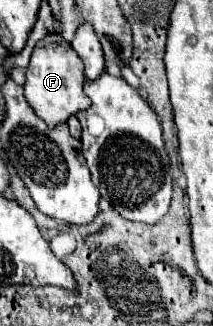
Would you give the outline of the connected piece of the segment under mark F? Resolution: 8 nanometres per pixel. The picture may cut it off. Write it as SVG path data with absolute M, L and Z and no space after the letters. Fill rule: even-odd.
M53 32L41 38L33 48L25 74L25 98L39 118L43 118L49 126L55 126L59 122L67 122L71 114L89 108L91 100L83 92L83 80L85 74L79 56L73 52L69 42L63 40L61 34Z

